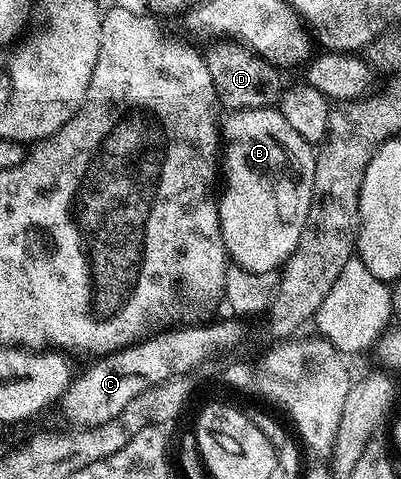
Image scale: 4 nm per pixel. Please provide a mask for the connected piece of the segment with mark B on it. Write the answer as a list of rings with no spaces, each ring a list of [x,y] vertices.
[[[276,107],[256,108],[255,110],[243,110],[242,112],[229,112],[223,120],[223,187],[219,192],[219,226],[223,234],[225,251],[236,267],[248,272],[263,272],[273,274],[284,265],[285,259],[292,254],[299,242],[299,234],[303,234],[303,226],[307,222],[307,210],[313,201],[313,183],[315,182],[315,162],[317,154],[314,145],[308,144],[303,138],[299,138],[298,132],[291,130],[287,118]]]

